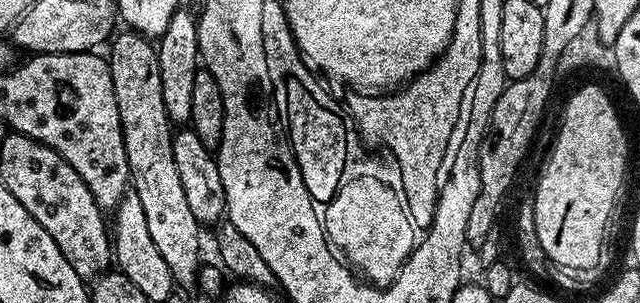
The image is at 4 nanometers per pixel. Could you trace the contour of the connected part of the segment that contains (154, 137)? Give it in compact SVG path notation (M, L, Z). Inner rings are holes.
M117 33L111 39L112 58L110 57L108 67L114 84L114 100L118 100L118 116L126 148L130 186L138 200L142 200L150 237L154 239L162 260L166 260L166 268L170 268L173 283L177 287L195 287L202 269L202 223L194 216L194 212L190 212L186 191L178 176L178 164L174 164L174 126L166 116L166 104L162 104L162 76L158 72L156 46L142 34L124 33L128 34Z

